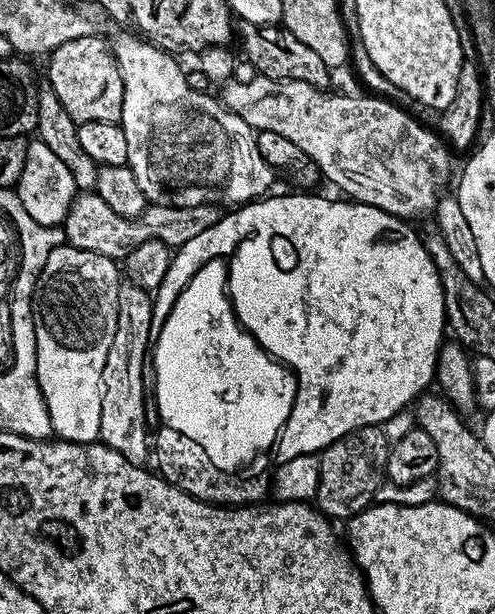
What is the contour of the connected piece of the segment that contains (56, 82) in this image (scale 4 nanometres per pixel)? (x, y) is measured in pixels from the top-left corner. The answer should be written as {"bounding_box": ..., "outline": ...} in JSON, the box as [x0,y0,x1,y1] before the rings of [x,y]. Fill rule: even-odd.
{"bounding_box":[47,32,123,124],"outline":[[[90,32],[75,40],[67,40],[53,49],[47,58],[49,61],[47,81],[55,92],[55,96],[59,96],[59,104],[63,104],[63,108],[67,108],[67,116],[71,116],[73,122],[80,124],[103,120],[104,122],[120,123],[123,108],[123,76],[119,76],[117,60],[113,57],[110,43],[96,38],[95,34]]]}

